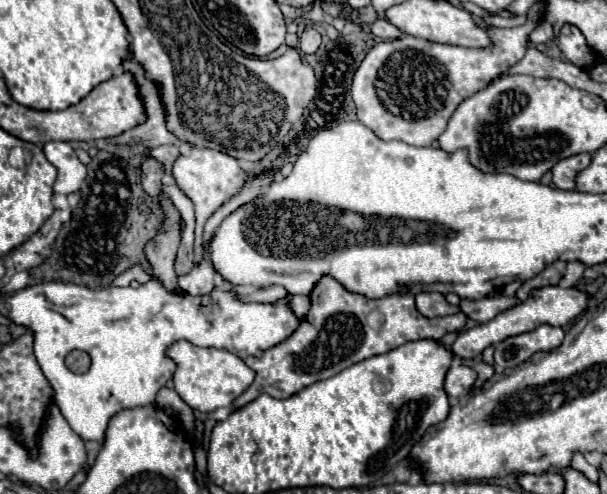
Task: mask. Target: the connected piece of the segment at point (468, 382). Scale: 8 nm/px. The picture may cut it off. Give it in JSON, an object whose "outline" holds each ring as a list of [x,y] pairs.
{"outline":[[[456,364],[448,370],[444,388],[448,396],[462,396],[466,390],[472,388],[474,382],[476,382],[476,372],[464,364]]]}

